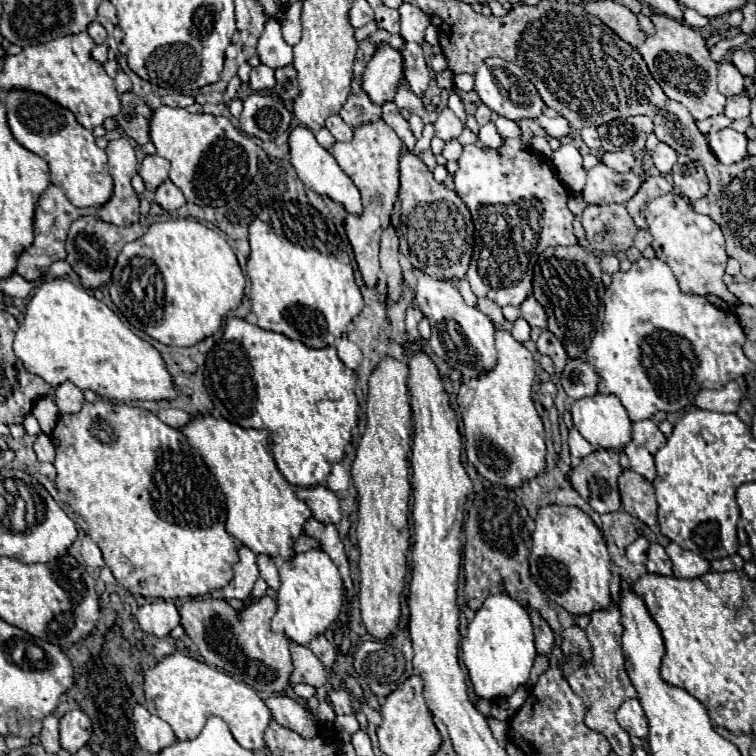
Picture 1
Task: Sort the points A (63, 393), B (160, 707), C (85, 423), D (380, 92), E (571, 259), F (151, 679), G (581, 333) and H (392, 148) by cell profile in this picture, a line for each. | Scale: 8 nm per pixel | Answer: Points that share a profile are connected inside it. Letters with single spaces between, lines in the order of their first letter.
A
B F
C
D
E G
H

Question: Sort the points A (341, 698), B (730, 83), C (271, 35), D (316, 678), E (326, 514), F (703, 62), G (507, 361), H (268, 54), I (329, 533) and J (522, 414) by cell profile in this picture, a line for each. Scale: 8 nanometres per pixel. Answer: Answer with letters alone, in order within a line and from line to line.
A
B
C H
D
E
F
G J
I

